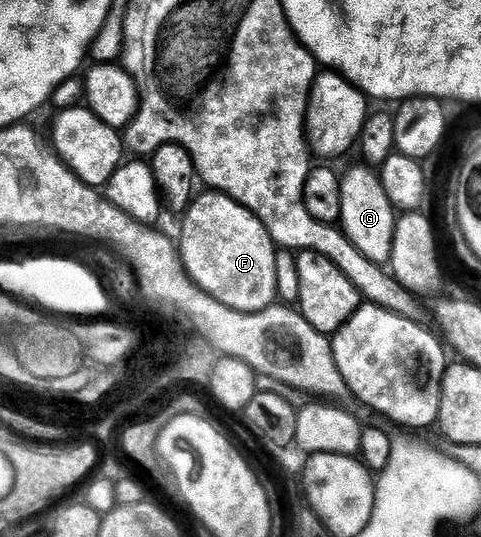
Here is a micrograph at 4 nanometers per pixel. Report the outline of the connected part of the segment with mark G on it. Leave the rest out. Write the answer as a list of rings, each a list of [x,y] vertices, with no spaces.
[[[370,165],[355,166],[352,170],[343,170],[341,174],[341,216],[339,222],[344,234],[349,240],[353,240],[356,248],[371,262],[387,264],[391,261],[393,252],[393,240],[395,239],[395,223],[397,221],[397,211],[395,205],[391,203],[391,197],[387,195],[387,188],[383,184],[382,177],[375,174]]]

